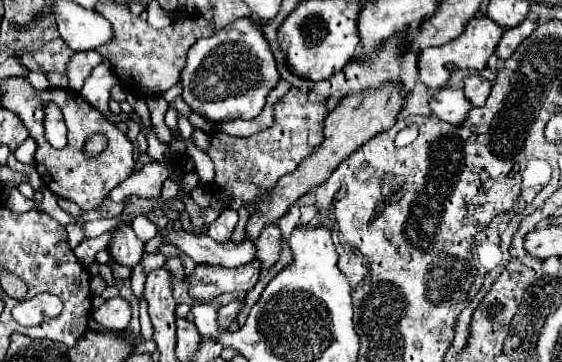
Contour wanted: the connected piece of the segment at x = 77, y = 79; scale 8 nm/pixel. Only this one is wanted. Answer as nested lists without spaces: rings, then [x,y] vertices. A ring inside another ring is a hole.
[[[85,51],[85,53],[75,53],[75,57],[71,59],[69,67],[67,67],[67,77],[69,77],[69,87],[73,91],[81,91],[85,79],[89,77],[91,69],[95,65],[99,65],[103,61],[103,57],[97,51]]]

